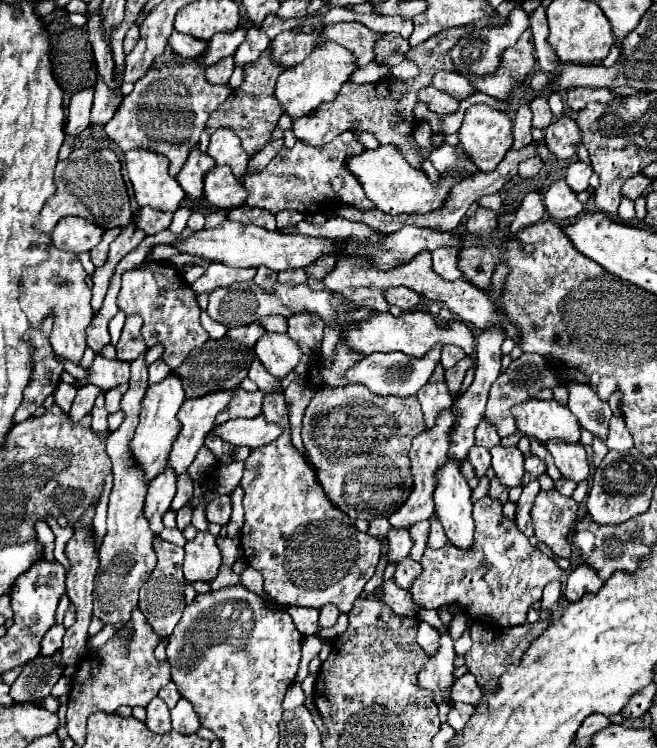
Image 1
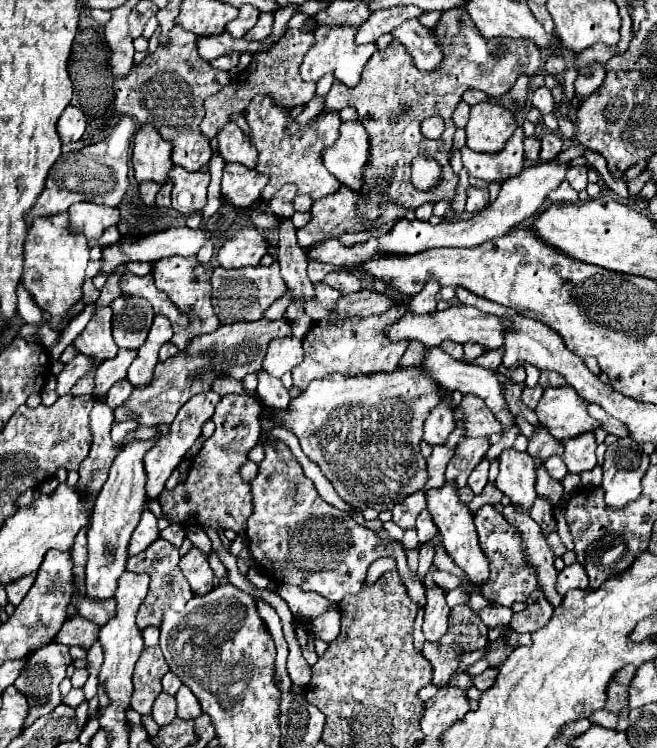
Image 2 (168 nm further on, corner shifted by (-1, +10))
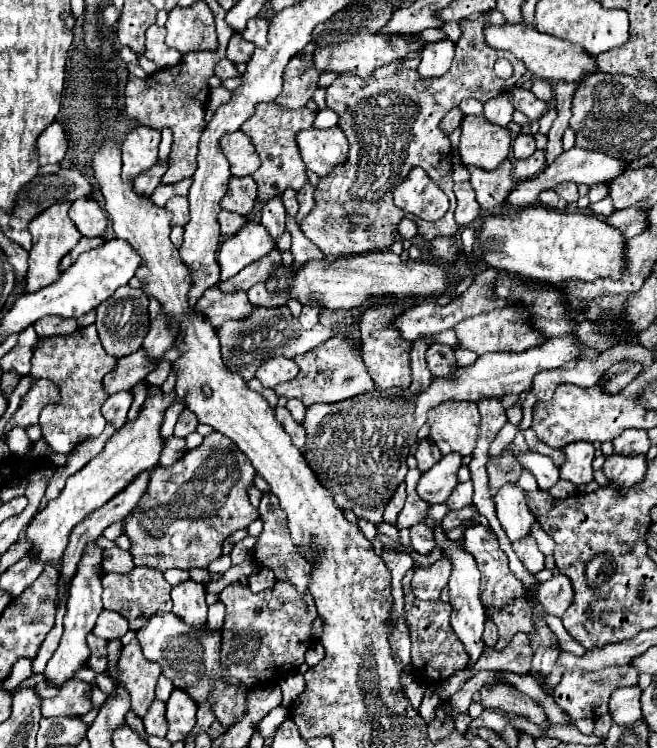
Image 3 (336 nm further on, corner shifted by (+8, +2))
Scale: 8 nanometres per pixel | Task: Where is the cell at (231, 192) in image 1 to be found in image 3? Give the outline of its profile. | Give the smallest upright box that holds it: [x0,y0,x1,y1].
[220,176,258,216]

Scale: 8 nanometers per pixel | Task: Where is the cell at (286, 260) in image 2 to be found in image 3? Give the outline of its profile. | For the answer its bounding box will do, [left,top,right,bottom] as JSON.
[262,198,286,240]

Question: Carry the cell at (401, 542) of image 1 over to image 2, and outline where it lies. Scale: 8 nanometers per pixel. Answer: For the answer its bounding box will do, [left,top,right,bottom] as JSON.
[393,492,425,530]

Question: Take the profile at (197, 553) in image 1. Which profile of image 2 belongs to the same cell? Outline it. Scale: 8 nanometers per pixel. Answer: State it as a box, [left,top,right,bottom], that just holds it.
[179,548,213,596]

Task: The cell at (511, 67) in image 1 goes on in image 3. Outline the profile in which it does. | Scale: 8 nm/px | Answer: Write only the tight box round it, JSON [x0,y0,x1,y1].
[302,9,528,256]

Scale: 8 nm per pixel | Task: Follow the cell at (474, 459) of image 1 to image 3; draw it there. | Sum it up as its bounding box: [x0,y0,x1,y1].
[446,480,474,510]

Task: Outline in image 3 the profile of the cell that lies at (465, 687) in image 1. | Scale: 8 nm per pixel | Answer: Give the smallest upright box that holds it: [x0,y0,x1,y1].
[480,682,550,728]

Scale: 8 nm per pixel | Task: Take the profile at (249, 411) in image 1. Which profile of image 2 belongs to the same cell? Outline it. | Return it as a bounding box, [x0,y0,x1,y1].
[157,394,261,534]

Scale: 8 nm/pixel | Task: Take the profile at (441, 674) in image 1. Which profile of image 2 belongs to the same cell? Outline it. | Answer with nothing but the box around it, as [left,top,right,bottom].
[423,586,449,644]

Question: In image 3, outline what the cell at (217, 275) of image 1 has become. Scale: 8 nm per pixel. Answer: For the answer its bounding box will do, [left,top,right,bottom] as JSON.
[218,218,274,280]

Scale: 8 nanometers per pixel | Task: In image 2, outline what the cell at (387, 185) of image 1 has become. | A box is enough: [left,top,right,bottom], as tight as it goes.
[321,122,369,188]

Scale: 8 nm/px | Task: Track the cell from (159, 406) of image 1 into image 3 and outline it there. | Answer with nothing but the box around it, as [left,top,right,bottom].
[46,542,104,684]

